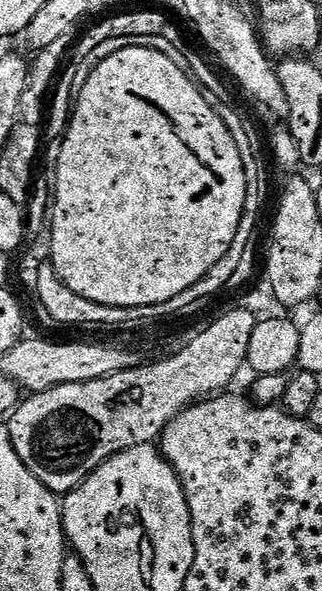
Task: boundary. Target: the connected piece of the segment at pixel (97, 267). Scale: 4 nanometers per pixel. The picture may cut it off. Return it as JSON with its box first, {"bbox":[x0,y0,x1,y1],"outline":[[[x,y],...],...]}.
{"bbox":[49,48,246,307],"outline":[[[124,48],[108,56],[88,77],[83,91],[76,96],[76,103],[66,140],[58,151],[58,172],[54,175],[54,220],[50,223],[49,258],[56,273],[68,289],[88,297],[88,301],[109,307],[147,307],[160,301],[172,301],[176,293],[184,293],[184,289],[196,285],[196,281],[200,281],[200,277],[204,277],[208,269],[224,257],[228,245],[232,245],[232,237],[236,237],[246,196],[244,161],[240,161],[236,141],[228,125],[204,101],[197,84],[190,81],[164,53],[152,48]]]}

